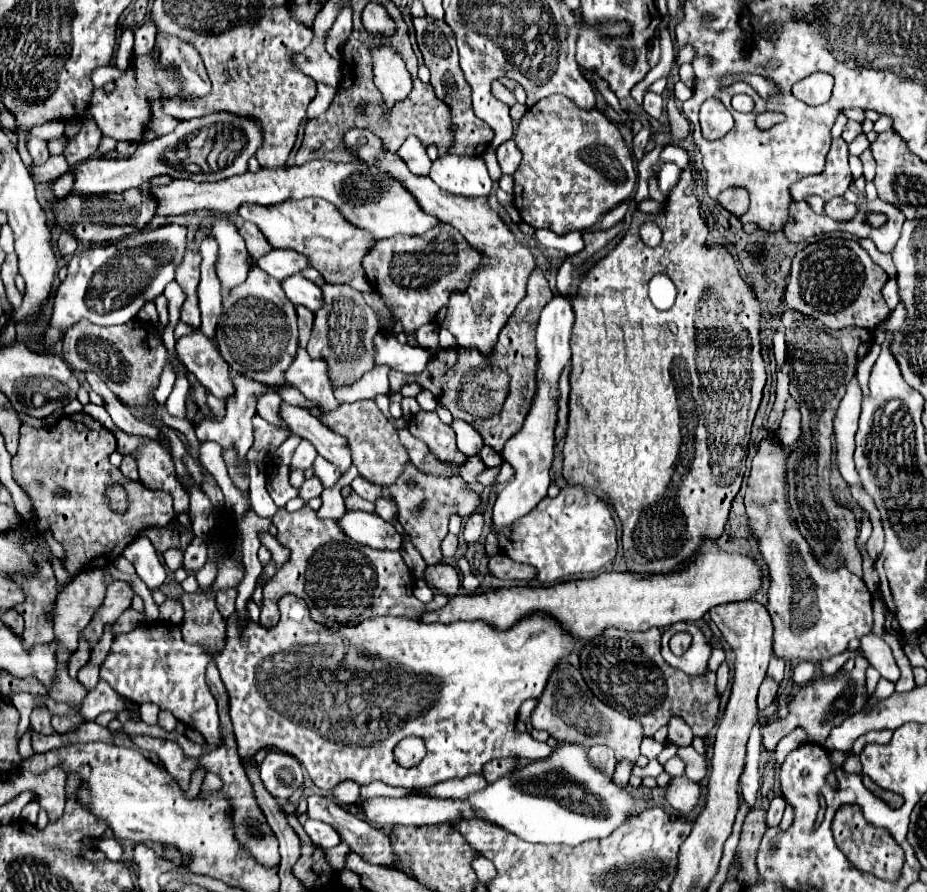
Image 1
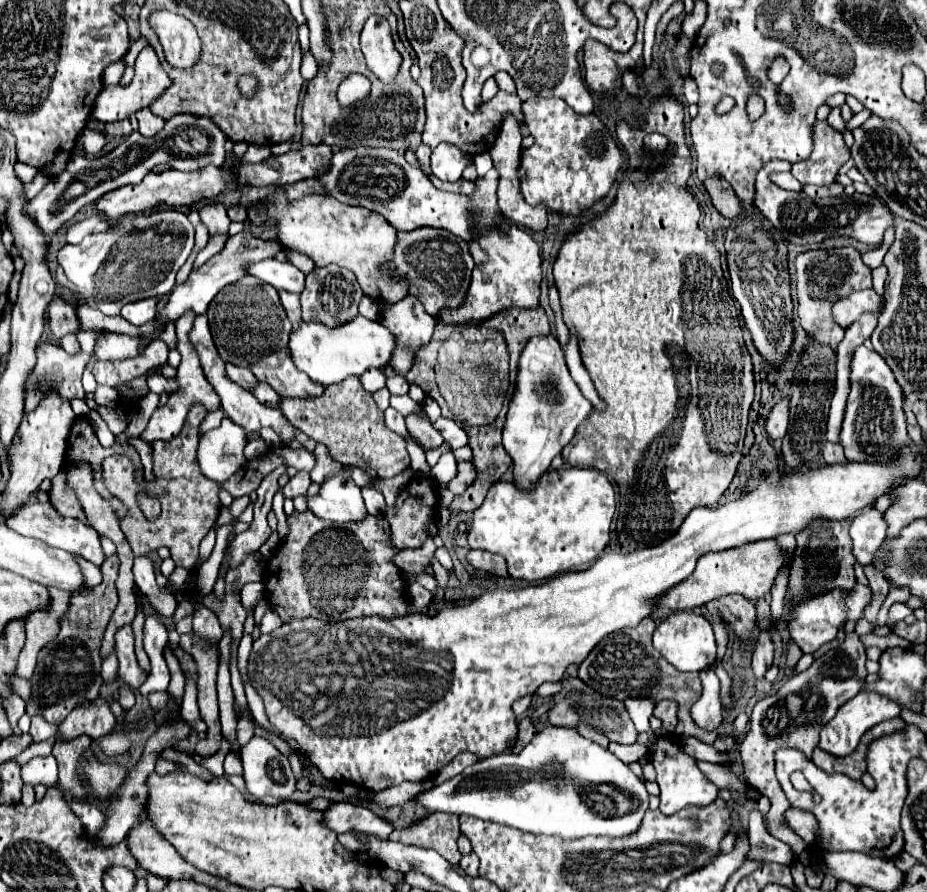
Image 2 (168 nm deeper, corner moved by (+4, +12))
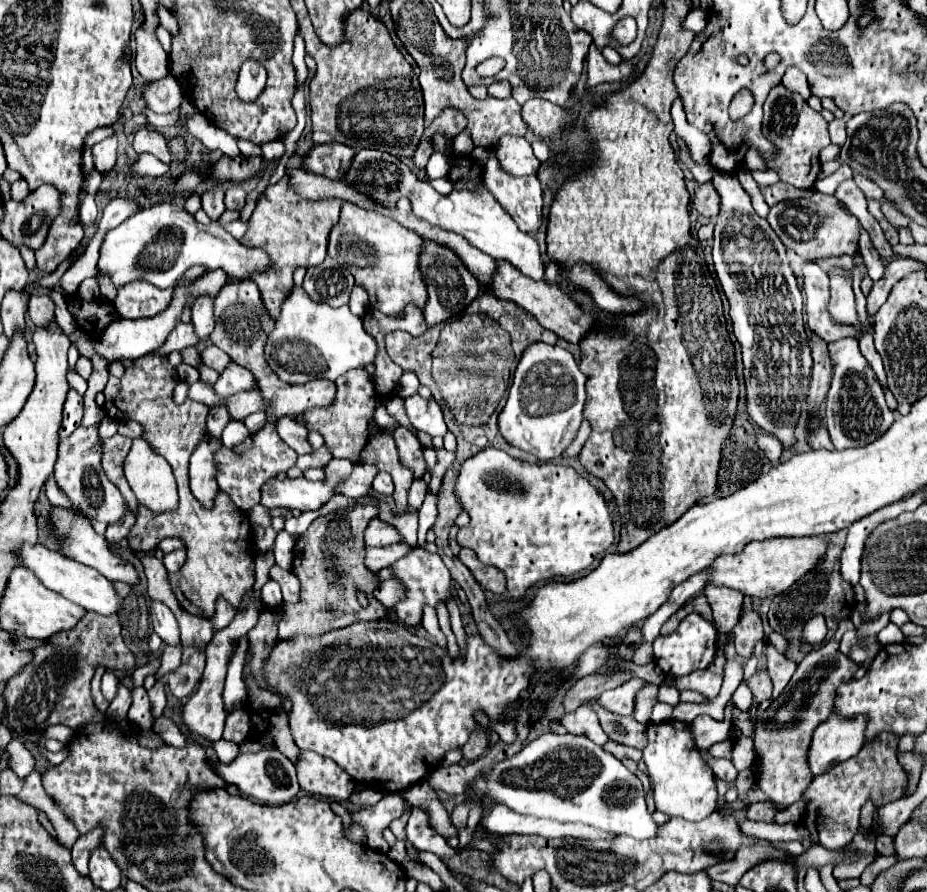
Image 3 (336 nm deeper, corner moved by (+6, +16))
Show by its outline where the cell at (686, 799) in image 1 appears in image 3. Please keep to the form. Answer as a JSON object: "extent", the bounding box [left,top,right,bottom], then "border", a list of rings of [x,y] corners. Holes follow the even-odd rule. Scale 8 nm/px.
{"extent":[643,720,717,822],"border":[[[667,720],[663,724],[649,724],[647,736],[649,744],[643,750],[643,762],[647,764],[653,780],[657,810],[667,816],[681,816],[691,822],[707,818],[715,810],[717,790],[709,788],[709,766],[701,758],[699,748],[695,746],[695,740],[691,736],[691,726],[677,720]]]}

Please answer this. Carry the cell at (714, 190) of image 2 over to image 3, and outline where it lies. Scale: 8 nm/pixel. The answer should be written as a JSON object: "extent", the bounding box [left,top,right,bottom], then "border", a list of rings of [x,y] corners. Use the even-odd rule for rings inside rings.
{"extent":[691,182,719,218],"border":[[[711,182],[695,186],[693,196],[691,196],[691,208],[695,208],[699,214],[703,214],[707,218],[717,216],[717,212],[719,212],[719,194],[711,186]]]}

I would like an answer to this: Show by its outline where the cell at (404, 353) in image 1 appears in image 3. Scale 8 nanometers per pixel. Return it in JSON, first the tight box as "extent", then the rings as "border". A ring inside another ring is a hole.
{"extent":[265,286,375,384],"border":[[[301,286],[291,288],[289,298],[285,298],[281,306],[281,316],[275,320],[275,330],[265,342],[265,360],[269,368],[289,384],[305,384],[313,378],[337,380],[347,370],[371,364],[375,354],[375,340],[363,330],[361,318],[351,314],[349,306],[331,308],[329,304],[317,304],[309,300]],[[279,350],[289,358],[287,366],[279,362]]]}

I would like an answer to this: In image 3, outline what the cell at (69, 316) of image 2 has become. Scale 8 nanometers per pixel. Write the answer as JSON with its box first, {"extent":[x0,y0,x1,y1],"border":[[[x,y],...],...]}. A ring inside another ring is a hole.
{"extent":[27,296,55,326],"border":[[[31,296],[29,298],[27,314],[31,316],[35,326],[47,326],[55,318],[53,310],[55,310],[55,306],[49,296]]]}

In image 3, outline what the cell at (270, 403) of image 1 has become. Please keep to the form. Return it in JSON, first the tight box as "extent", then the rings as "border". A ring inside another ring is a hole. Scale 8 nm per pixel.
{"extent":[201,344,231,372],"border":[[[209,344],[209,346],[203,346],[203,348],[201,348],[201,362],[203,362],[205,366],[217,370],[217,372],[223,372],[223,370],[225,370],[225,364],[229,364],[231,358],[225,356],[225,352],[219,350],[217,346]]]}

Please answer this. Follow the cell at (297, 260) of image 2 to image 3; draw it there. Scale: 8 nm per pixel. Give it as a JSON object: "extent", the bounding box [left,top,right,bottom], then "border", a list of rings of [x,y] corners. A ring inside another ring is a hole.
{"extent":[239,180,341,318],"border":[[[279,180],[261,194],[257,208],[249,220],[249,230],[239,242],[251,248],[265,250],[265,254],[271,260],[269,270],[259,274],[253,272],[253,276],[249,276],[249,280],[253,280],[259,286],[269,316],[277,318],[283,300],[293,288],[293,270],[299,266],[309,268],[325,260],[329,232],[339,220],[339,210],[341,210],[341,200],[319,200],[319,202],[303,200],[301,196],[295,194],[293,188],[289,188],[287,180]]]}

